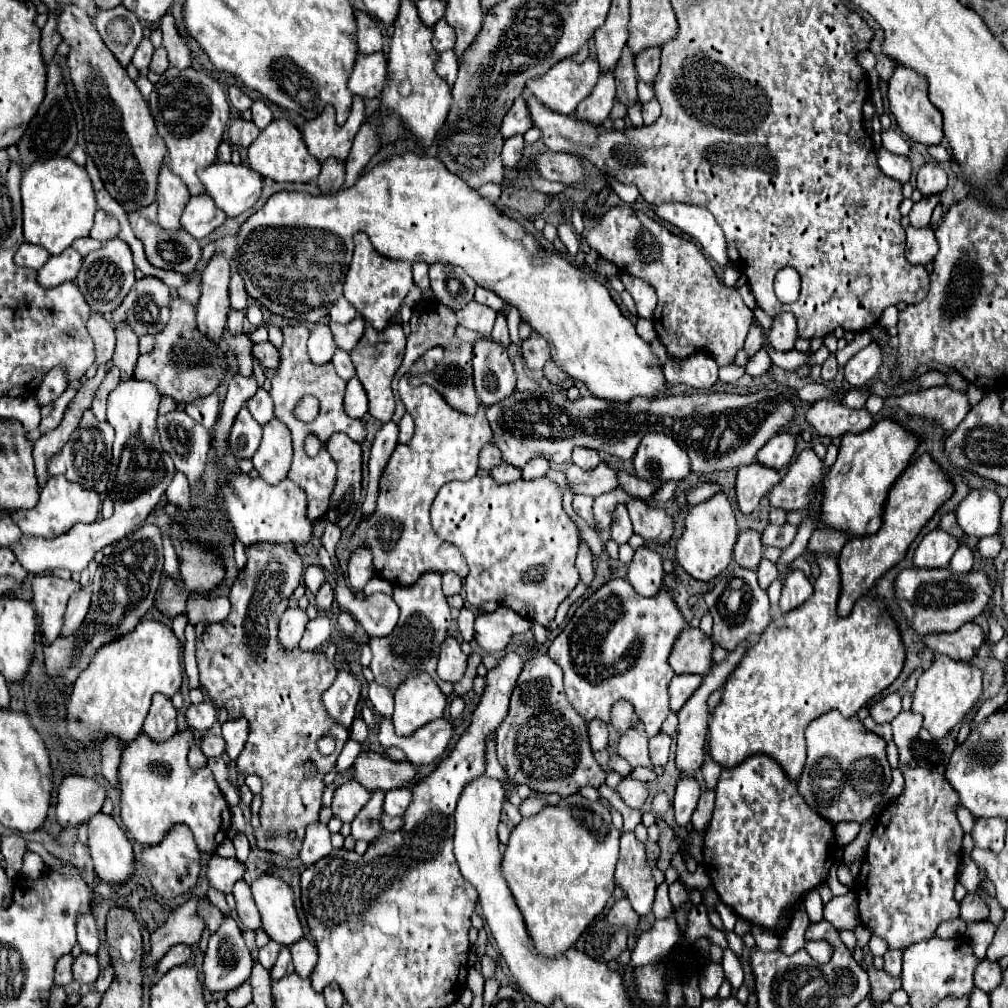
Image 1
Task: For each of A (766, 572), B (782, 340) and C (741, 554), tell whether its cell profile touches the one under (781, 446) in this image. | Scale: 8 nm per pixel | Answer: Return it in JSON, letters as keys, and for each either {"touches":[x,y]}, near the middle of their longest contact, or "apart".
{"A":"apart","B":"apart","C":"apart"}

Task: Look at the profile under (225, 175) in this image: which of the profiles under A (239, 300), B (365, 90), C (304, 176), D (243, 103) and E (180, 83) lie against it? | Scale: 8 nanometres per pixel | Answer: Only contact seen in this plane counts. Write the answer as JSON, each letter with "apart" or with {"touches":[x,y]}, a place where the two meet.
{"A":"apart","B":"apart","C":{"touches":[255,171]},"D":"apart","E":{"touches":[200,179]}}

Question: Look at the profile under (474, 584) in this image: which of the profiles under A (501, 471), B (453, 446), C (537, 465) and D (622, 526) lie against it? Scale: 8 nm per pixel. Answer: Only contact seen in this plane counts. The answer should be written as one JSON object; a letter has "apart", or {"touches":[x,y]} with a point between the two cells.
{"A":{"touches":[502,483]},"B":{"touches":[438,534]},"C":{"touches":[533,478]},"D":"apart"}

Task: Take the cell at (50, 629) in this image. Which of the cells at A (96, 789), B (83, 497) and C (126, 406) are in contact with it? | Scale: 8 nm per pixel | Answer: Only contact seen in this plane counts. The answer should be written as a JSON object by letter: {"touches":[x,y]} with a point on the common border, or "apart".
{"A":"apart","B":"apart","C":{"touches":[40,574]}}

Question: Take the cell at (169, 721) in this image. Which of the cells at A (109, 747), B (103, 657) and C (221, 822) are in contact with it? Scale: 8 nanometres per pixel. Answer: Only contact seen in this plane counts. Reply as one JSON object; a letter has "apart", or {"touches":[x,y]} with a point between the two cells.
{"A":"apart","B":{"touches":[150,705]},"C":{"touches":[155,740]}}

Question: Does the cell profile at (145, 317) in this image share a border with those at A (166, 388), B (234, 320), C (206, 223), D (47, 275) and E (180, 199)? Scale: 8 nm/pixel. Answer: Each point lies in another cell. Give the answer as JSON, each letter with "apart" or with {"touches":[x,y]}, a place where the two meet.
{"A":{"touches":[169,316]},"B":"apart","C":"apart","D":"apart","E":"apart"}

